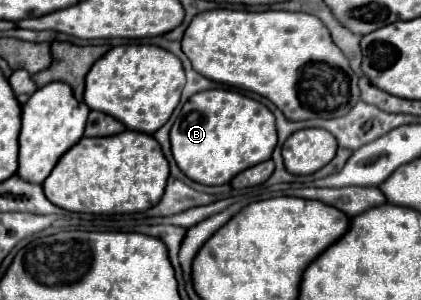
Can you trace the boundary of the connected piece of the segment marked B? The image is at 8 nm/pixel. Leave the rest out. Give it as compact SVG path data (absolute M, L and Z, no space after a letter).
M205 90L191 96L171 128L171 152L179 170L199 184L227 184L249 166L265 162L277 144L275 116L261 102L231 90Z

